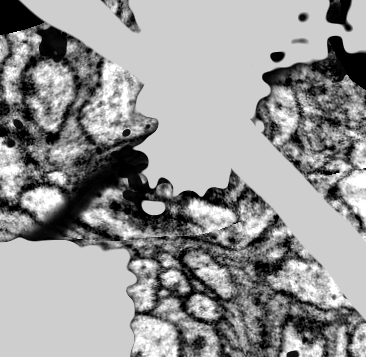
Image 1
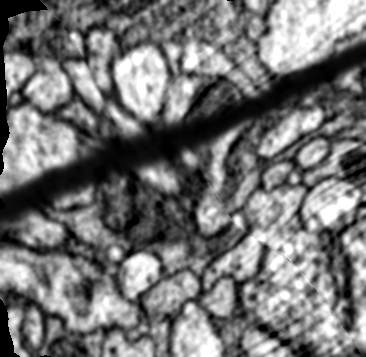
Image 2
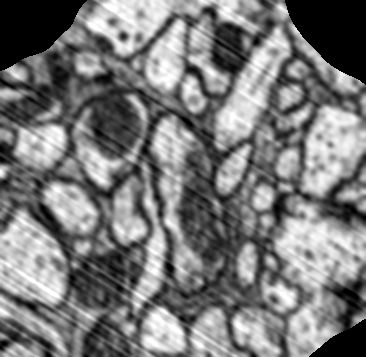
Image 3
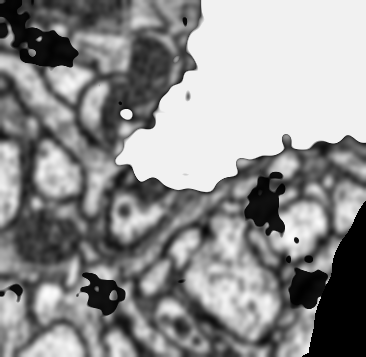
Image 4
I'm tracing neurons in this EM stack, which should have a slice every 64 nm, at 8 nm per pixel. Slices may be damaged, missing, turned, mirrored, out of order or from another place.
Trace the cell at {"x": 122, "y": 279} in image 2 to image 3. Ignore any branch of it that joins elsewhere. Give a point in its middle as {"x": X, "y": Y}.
{"x": 162, "y": 331}

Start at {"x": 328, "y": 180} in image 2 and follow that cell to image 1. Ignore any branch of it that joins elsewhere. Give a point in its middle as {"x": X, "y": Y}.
{"x": 150, "y": 345}

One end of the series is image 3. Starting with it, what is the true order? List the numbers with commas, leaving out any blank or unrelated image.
3, 4, 1, 2

